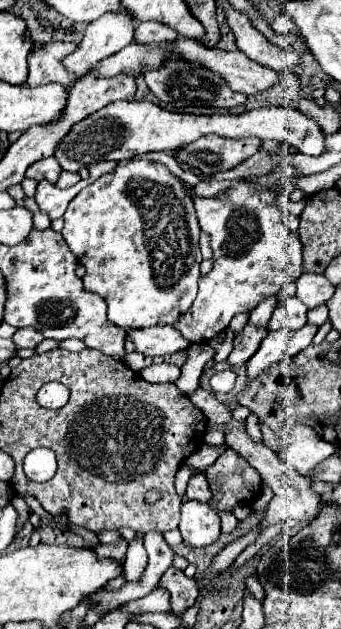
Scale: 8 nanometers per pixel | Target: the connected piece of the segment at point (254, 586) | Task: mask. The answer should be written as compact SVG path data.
M254 575L246 578L246 586L257 600L263 601L265 591Z

